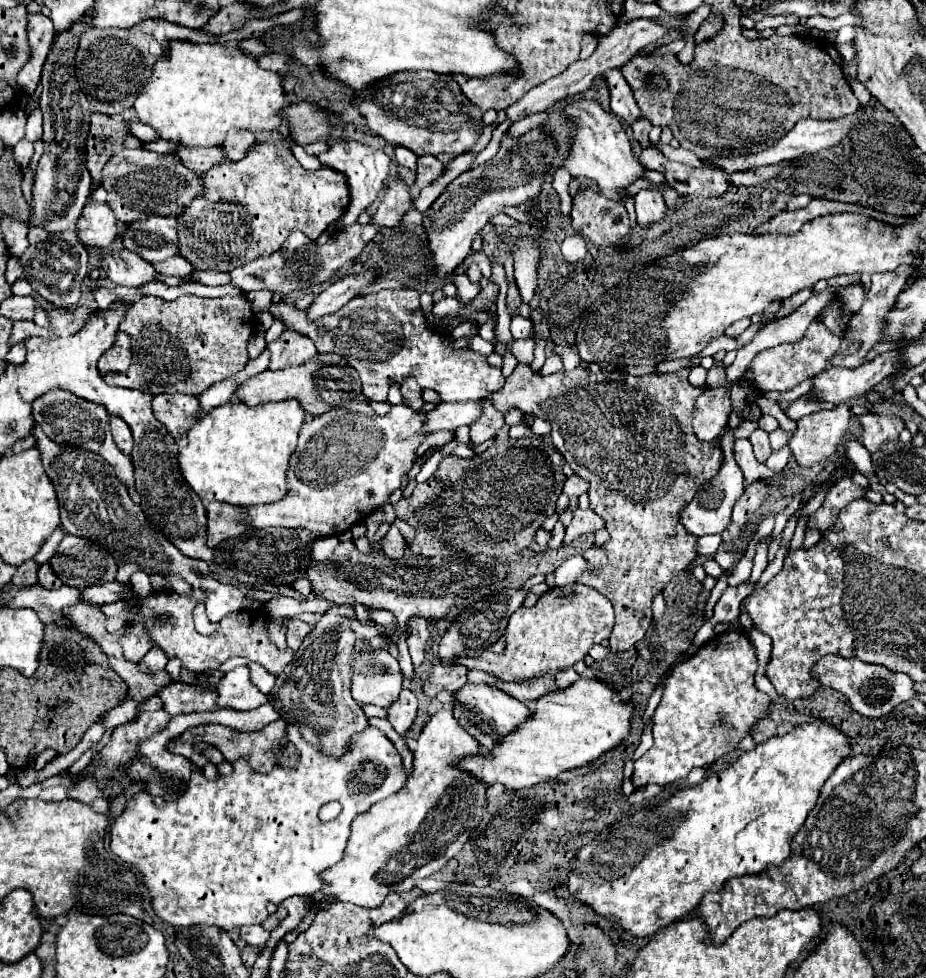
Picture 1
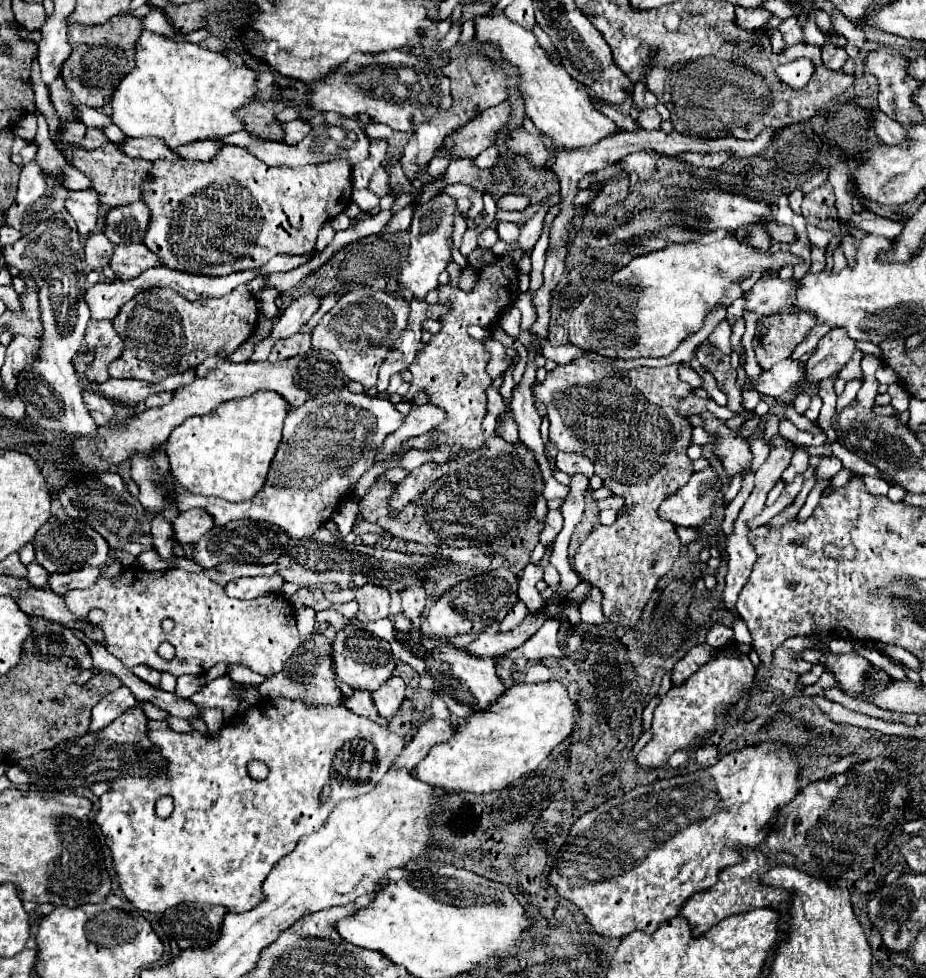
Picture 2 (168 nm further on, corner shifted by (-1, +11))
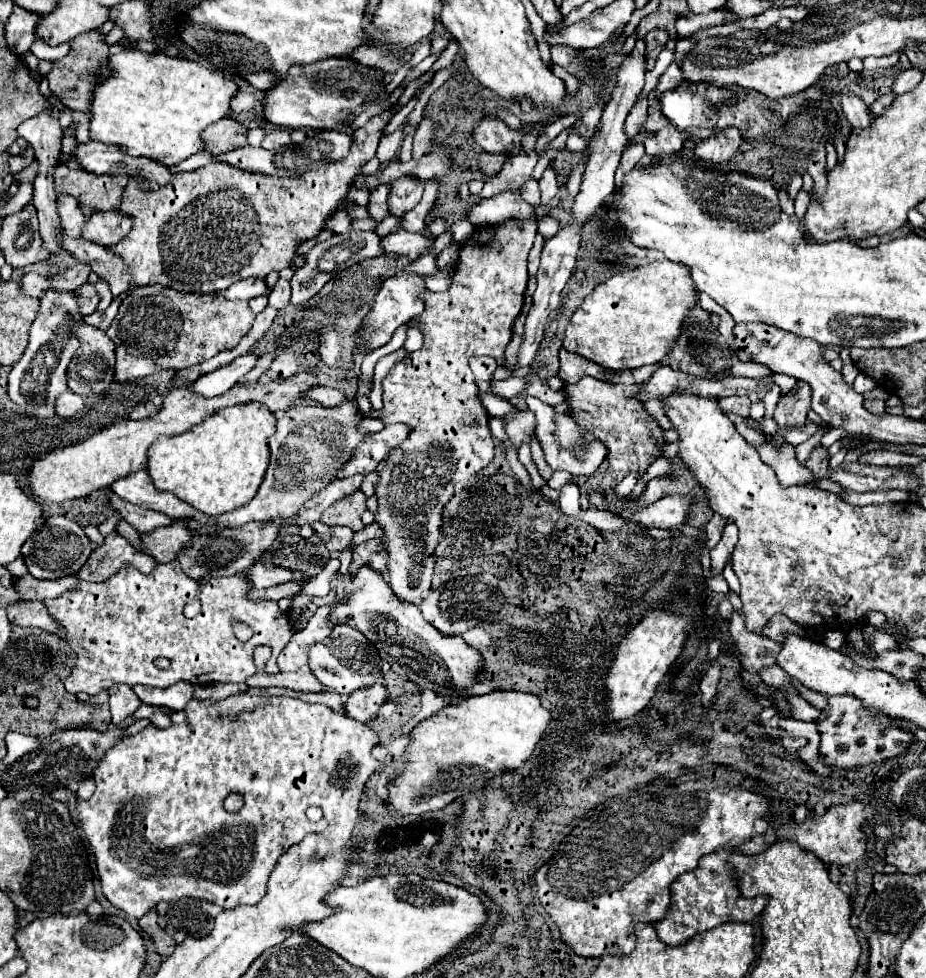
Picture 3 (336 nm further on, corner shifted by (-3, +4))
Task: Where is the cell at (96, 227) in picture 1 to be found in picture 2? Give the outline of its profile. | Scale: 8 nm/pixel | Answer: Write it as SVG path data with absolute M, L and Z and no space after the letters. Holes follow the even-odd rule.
M93 190L71 192L65 204L67 212L75 218L79 234L89 236L99 220L99 194Z

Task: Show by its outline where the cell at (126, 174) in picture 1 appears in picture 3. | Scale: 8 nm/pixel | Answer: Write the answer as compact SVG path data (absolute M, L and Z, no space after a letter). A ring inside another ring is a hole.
M63 163L55 167L55 191L75 197L77 203L89 209L111 211L121 203L123 183L107 185L105 175L79 171L75 163Z

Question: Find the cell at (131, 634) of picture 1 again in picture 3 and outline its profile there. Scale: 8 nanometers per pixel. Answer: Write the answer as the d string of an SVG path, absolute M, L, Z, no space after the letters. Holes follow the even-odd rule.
M177 561L157 565L155 571L149 575L141 573L139 569L131 565L123 565L115 575L101 583L77 583L73 589L69 589L65 595L55 599L45 599L47 613L65 629L63 641L69 643L73 649L77 663L71 669L71 675L65 679L65 689L69 693L87 693L97 695L99 691L111 687L111 683L125 683L129 687L141 683L151 687L169 687L177 681L189 681L193 685L205 685L205 683L217 683L217 681L229 681L229 683L241 683L247 677L257 673L257 667L253 663L253 649L257 645L269 645L273 649L271 659L265 665L265 673L275 675L279 673L277 667L277 655L281 649L289 643L293 637L293 629L289 625L287 613L281 613L277 603L271 601L253 601L249 599L251 585L245 577L213 577L205 583L205 587L199 589L199 583L183 575ZM199 595L201 599L201 613L195 619L187 619L183 615L183 607L193 601ZM233 621L241 621L253 627L253 637L247 643L241 643L233 635ZM157 657L165 657L171 661L169 669L157 669L153 661Z

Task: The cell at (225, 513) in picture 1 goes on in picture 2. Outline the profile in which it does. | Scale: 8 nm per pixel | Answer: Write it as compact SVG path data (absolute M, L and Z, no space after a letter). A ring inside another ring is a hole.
M193 508L193 510L183 512L177 518L177 524L173 524L173 530L175 530L173 536L179 544L189 544L189 542L197 542L213 526L215 526L215 520L207 510Z

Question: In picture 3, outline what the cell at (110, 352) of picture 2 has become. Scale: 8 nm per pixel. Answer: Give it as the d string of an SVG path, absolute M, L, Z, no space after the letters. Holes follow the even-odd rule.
M81 325L75 329L75 335L81 343L81 347L75 351L71 365L67 367L67 387L77 393L77 395L99 395L107 393L111 383L113 383L113 369L115 369L115 343L107 339L107 333L91 327L91 325Z

